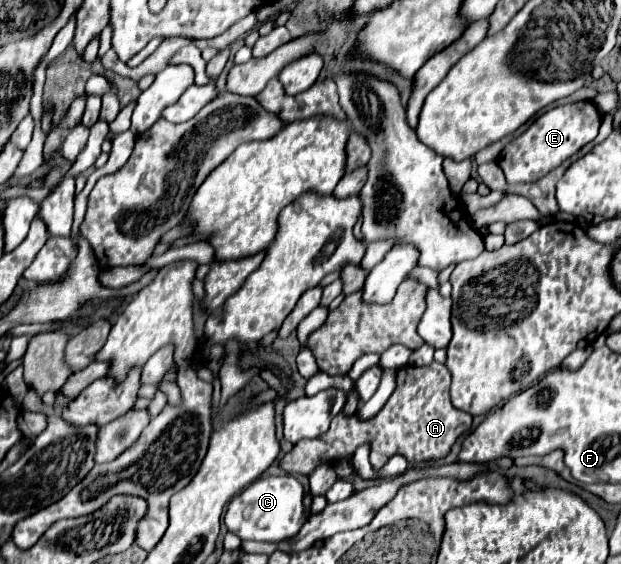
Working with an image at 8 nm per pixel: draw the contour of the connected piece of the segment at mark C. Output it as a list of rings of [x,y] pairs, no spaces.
[[[261,476],[257,482],[249,484],[241,494],[237,494],[225,512],[225,526],[231,534],[237,534],[241,540],[263,540],[263,542],[279,542],[299,532],[305,524],[305,508],[303,508],[303,486],[291,476]]]

